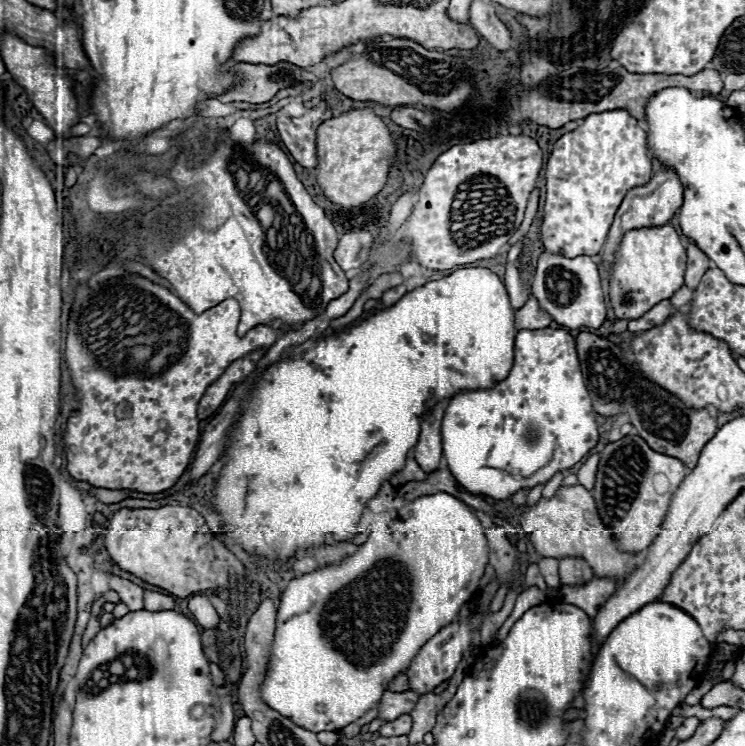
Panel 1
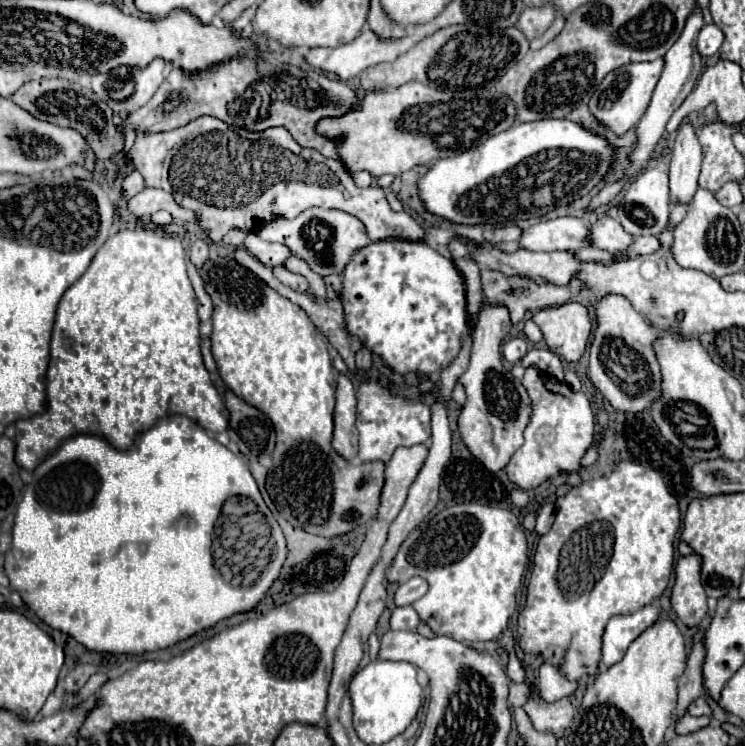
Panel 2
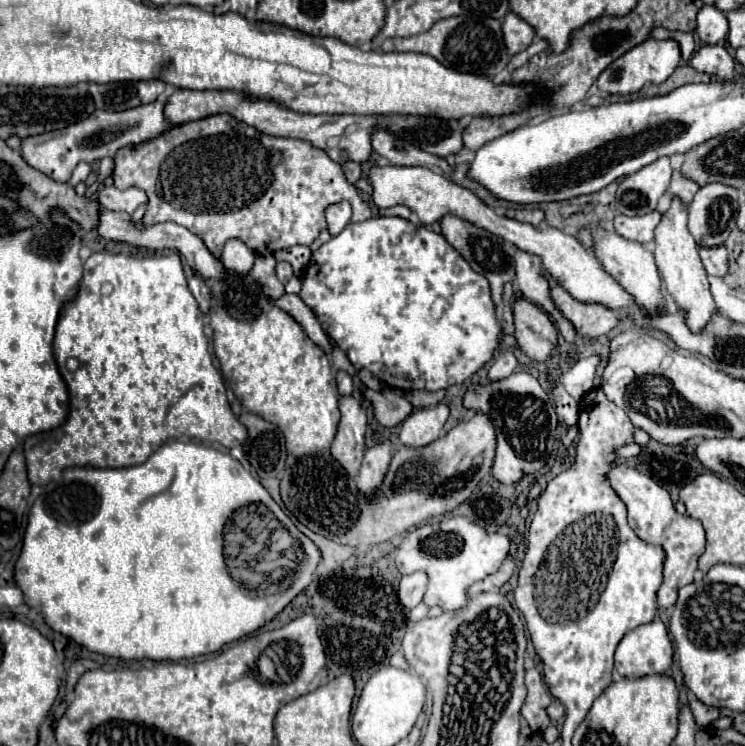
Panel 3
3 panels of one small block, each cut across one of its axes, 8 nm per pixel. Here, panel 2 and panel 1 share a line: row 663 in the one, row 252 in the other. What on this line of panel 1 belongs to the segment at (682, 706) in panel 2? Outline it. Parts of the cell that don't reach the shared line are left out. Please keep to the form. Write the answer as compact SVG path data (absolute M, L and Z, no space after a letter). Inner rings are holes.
M690 244L688 246L688 268L686 268L686 274L684 274L686 286L690 290L694 290L700 284L700 280L706 274L708 266L710 266L708 256L704 256L704 252L700 248L696 248L694 244Z

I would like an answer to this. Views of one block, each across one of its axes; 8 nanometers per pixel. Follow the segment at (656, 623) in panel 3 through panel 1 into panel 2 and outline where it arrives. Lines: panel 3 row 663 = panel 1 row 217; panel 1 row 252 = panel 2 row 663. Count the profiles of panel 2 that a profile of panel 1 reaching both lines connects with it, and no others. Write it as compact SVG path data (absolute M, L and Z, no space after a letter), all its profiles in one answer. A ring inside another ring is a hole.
M656 604L642 606L632 614L612 616L602 636L602 664L612 666L620 662L620 658L624 658L624 650L628 650L628 646L632 644L632 638L652 626L656 618L660 618Z

